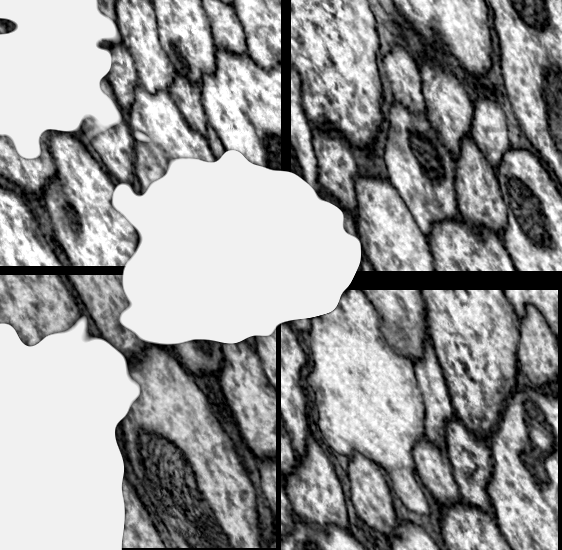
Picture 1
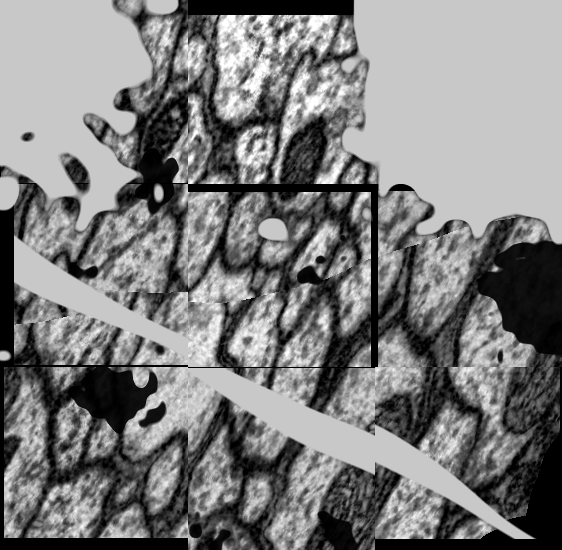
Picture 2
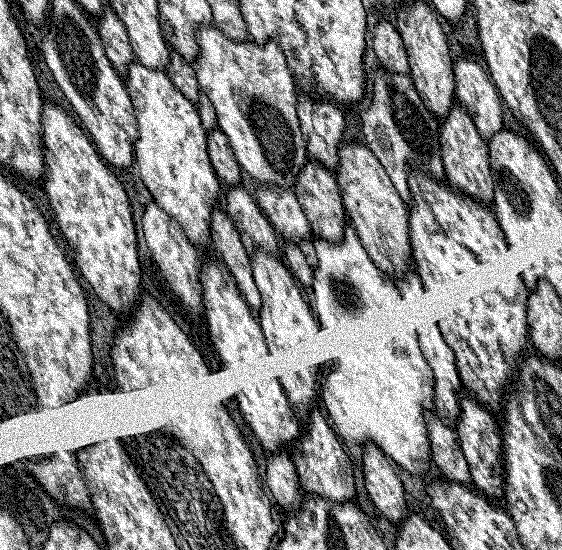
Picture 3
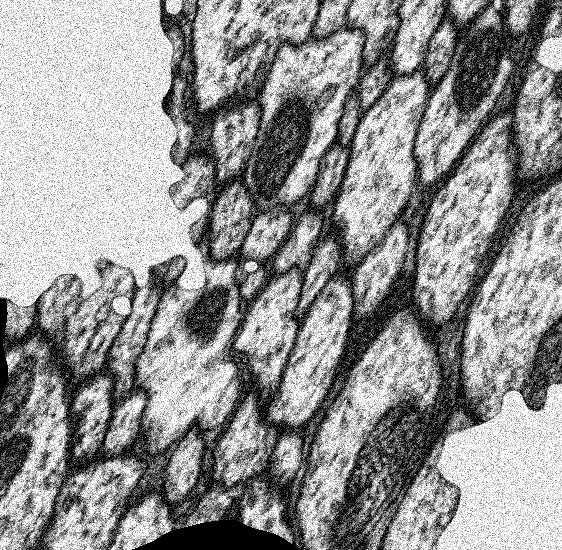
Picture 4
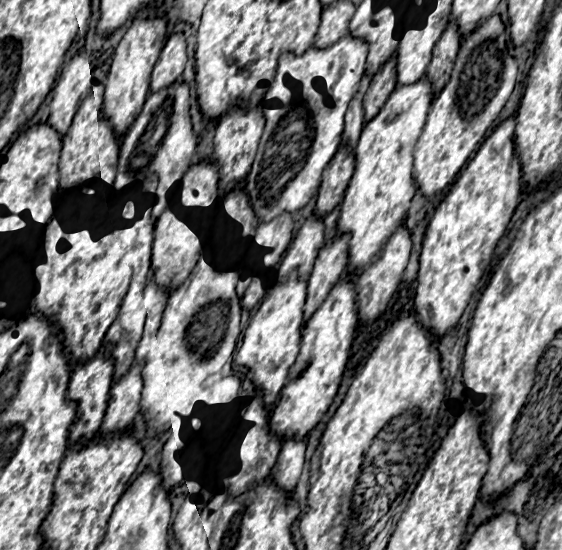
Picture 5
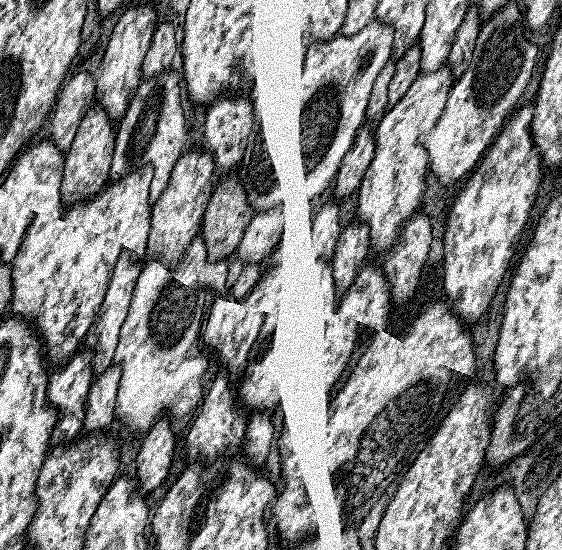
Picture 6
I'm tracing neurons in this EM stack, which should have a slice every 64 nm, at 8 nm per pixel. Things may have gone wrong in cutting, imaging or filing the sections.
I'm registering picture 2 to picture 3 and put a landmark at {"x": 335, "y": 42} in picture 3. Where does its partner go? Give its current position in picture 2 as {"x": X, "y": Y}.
{"x": 243, "y": 54}

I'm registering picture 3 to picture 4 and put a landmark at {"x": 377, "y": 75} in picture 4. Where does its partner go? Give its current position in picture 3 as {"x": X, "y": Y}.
{"x": 180, "y": 66}

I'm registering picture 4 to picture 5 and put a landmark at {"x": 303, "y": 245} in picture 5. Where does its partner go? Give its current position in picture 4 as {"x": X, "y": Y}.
{"x": 300, "y": 231}

